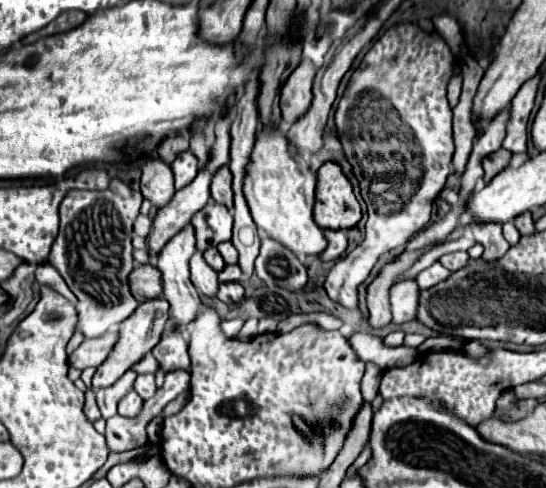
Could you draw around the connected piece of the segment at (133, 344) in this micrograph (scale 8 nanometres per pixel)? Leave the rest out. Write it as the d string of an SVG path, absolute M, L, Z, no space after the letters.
M153 298L151 302L141 302L137 306L137 310L119 324L119 344L115 344L115 348L111 350L111 356L107 356L107 360L103 364L99 364L99 368L95 370L93 388L99 390L99 388L107 388L107 386L115 384L115 380L123 372L127 372L149 350L153 350L155 344L161 340L161 332L163 332L167 320L169 320L169 304L165 298Z

